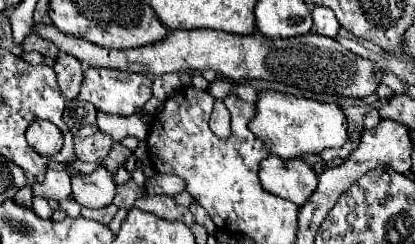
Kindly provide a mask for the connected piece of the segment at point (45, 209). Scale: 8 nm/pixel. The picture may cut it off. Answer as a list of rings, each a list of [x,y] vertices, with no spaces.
[[[33,197],[33,211],[35,211],[39,217],[45,217],[45,219],[51,219],[51,215],[53,215],[51,205],[49,205],[47,199],[43,199],[43,197]]]

